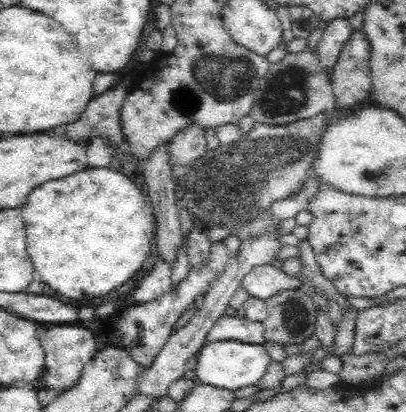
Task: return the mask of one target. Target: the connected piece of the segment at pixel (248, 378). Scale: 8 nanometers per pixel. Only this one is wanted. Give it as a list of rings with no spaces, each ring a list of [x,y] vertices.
[[[224,341],[203,346],[197,356],[196,378],[203,385],[235,391],[245,386],[257,385],[272,364],[267,348],[261,344],[246,344],[237,341]]]

